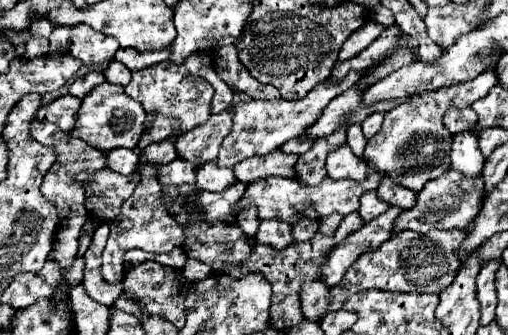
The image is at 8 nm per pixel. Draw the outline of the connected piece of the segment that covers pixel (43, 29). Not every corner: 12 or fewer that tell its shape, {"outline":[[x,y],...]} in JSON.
{"outline":[[33,17],[27,31],[31,37],[49,39],[57,23]]}

